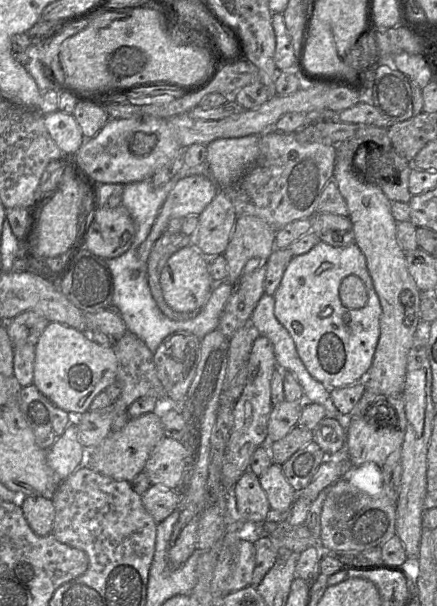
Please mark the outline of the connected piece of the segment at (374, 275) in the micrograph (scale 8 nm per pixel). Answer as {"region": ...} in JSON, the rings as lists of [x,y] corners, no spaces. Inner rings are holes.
{"region":[[[338,155],[333,180],[346,201],[355,243],[366,257],[367,268],[382,308],[379,341],[363,383],[367,391],[372,391],[381,398],[397,397],[402,395],[407,358],[421,319],[421,291],[409,274],[405,252],[398,243],[397,222],[391,213],[391,201],[377,185],[359,178],[353,172],[350,160],[338,159]]]}

